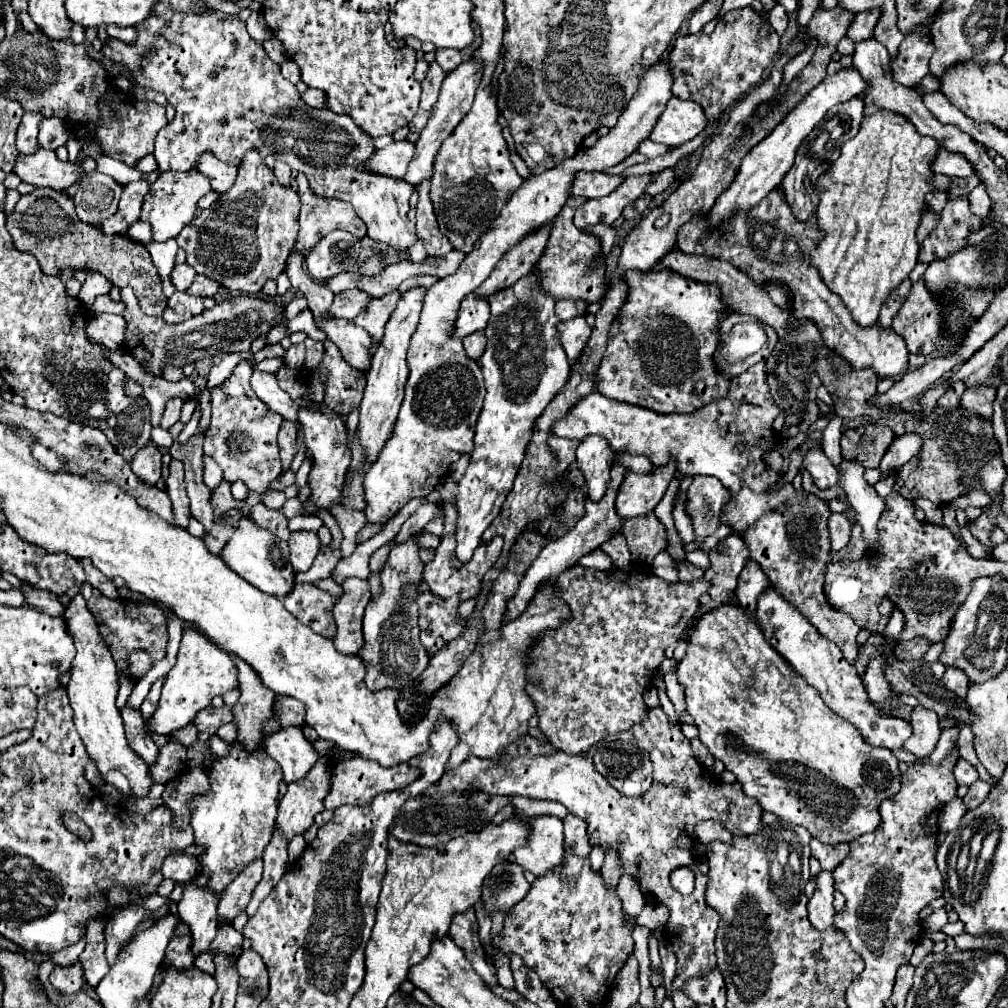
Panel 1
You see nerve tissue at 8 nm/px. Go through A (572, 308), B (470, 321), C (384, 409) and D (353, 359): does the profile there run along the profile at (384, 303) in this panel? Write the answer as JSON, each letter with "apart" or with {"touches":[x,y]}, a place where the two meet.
{"A":"apart","B":"apart","C":{"touches":[389,318]},"D":{"touches":[364,329]}}

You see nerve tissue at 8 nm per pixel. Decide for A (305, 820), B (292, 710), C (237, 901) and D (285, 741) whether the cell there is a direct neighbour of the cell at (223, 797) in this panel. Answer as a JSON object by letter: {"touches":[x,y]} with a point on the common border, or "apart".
{"A":{"touches":[276,812]},"B":{"touches":[277,718]},"C":{"touches":[238,873]},"D":{"touches":[272,757]}}

